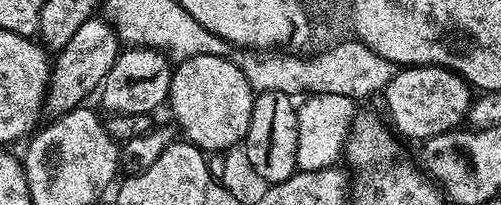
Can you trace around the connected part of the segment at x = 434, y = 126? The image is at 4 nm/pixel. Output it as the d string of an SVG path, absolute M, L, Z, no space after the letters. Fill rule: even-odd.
M431 64L406 66L398 70L384 89L388 123L399 137L421 142L436 134L453 132L470 115L472 89L466 79L451 68Z

